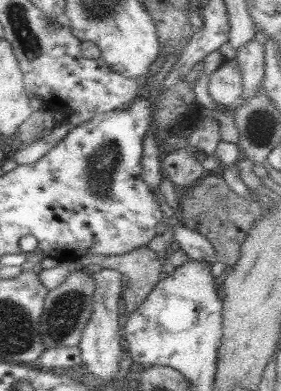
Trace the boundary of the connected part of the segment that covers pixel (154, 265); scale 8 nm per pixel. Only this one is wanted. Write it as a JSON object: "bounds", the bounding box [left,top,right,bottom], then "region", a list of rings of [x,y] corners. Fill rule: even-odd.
{"bounds":[77,246,163,320],"region":[[[141,246],[129,253],[120,256],[94,256],[89,254],[83,261],[79,262],[77,267],[84,267],[87,265],[101,265],[102,268],[115,269],[119,271],[125,277],[127,277],[127,289],[123,291],[121,297],[121,316],[122,320],[124,317],[129,315],[132,311],[135,311],[144,299],[149,295],[149,292],[154,288],[154,285],[159,281],[159,275],[161,275],[161,267],[163,261],[159,259],[157,253],[148,246]]]}

